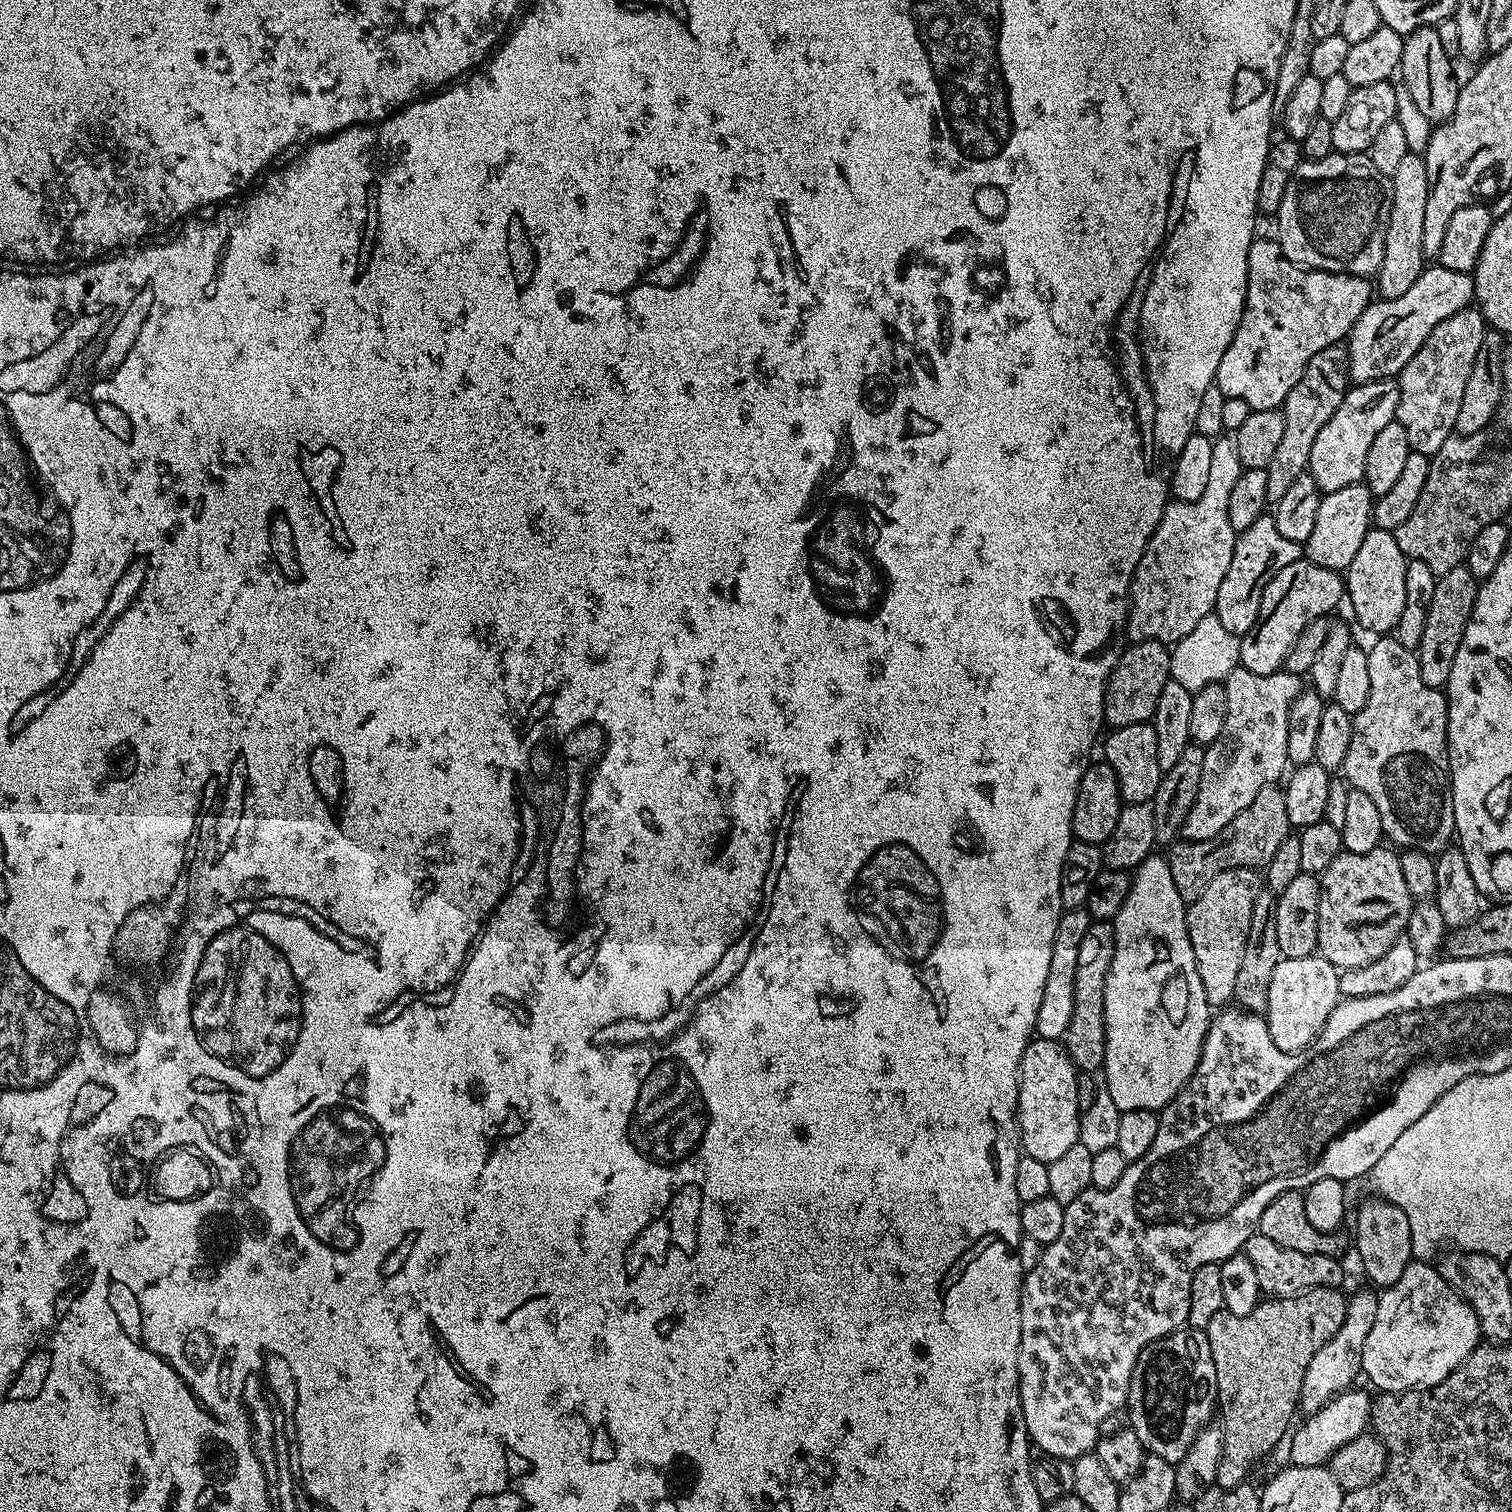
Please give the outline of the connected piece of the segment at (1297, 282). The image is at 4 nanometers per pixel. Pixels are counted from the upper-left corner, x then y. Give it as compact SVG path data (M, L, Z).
M1253 239L1248 251L1248 285L1246 286L1244 313L1238 322L1238 330L1234 334L1230 346L1226 346L1226 354L1222 354L1222 362L1218 362L1218 370L1216 371L1216 379L1214 381L1222 390L1224 397L1242 398L1242 402L1246 402L1253 410L1258 412L1270 410L1271 408L1280 408L1284 403L1286 394L1290 394L1290 390L1294 390L1294 382L1298 382L1298 378L1302 378L1302 374L1306 370L1306 362L1310 362L1310 358L1314 358L1314 354L1318 354L1318 350L1326 350L1339 345L1347 337L1348 333L1351 332L1354 322L1358 322L1358 318L1374 300L1373 285L1365 277L1351 276L1349 272L1313 272L1307 268L1300 267L1299 264L1290 262L1286 258L1286 254L1282 254L1279 239L1260 239Z

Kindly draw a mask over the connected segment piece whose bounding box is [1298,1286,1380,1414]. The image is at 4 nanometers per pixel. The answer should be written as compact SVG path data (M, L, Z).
M1363 1286L1356 1293L1348 1296L1346 1306L1346 1319L1342 1322L1342 1330L1310 1358L1310 1366L1306 1366L1306 1374L1302 1378L1300 1391L1299 1411L1311 1414L1322 1410L1326 1405L1342 1392L1347 1392L1353 1387L1356 1379L1362 1376L1362 1350L1366 1347L1366 1337L1374 1326L1374 1317L1378 1314L1379 1295L1371 1287Z

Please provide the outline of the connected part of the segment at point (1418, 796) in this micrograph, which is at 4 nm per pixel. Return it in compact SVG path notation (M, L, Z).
M1384 634L1367 649L1368 661L1370 662L1370 698L1366 698L1366 706L1362 706L1360 712L1355 713L1352 725L1354 735L1350 737L1350 750L1346 750L1346 762L1342 769L1342 776L1352 788L1362 790L1378 806L1378 814L1382 817L1382 830L1385 837L1397 849L1417 848L1429 854L1439 854L1453 843L1456 834L1456 823L1454 822L1454 806L1452 805L1452 775L1448 769L1448 697L1441 689L1426 686L1422 682L1422 674L1418 671L1418 658L1413 649L1402 646L1395 635Z

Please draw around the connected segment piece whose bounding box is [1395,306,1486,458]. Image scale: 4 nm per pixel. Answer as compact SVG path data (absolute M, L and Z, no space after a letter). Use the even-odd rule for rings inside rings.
M1469 306L1458 310L1458 314L1450 314L1450 318L1438 322L1438 326L1430 330L1430 338L1422 342L1418 354L1414 354L1400 372L1395 420L1406 430L1413 452L1431 458L1438 446L1454 435L1466 378L1470 378L1470 370L1474 370L1474 358L1478 358L1485 331L1484 316L1479 308Z

